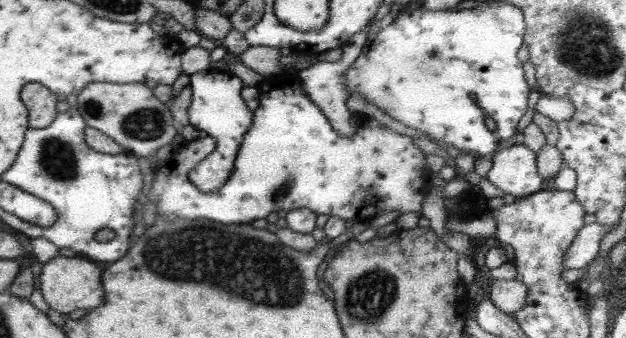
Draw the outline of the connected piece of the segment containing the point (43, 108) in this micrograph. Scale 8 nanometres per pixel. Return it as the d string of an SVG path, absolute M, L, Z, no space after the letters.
M25 84L20 94L29 112L28 126L32 128L46 128L59 113L58 97L42 84Z

